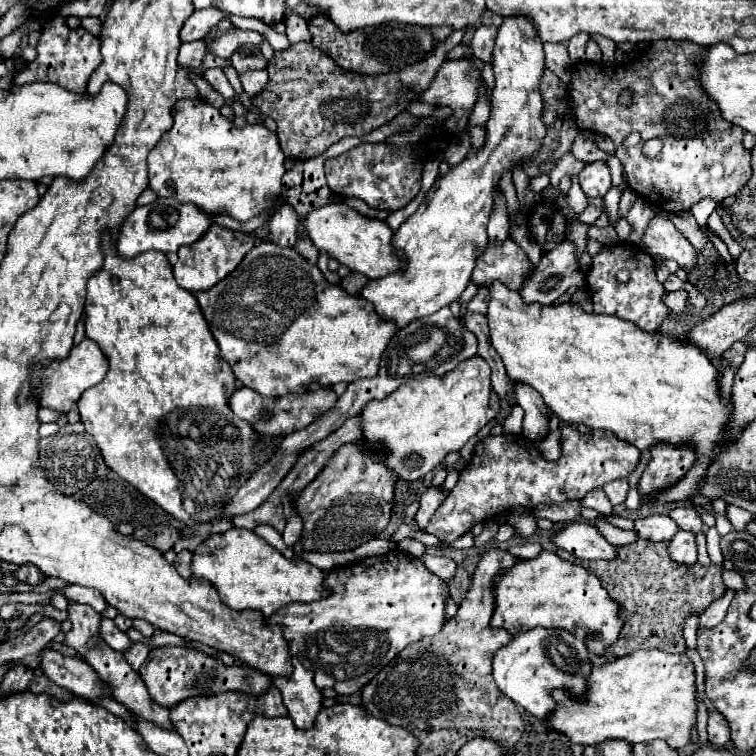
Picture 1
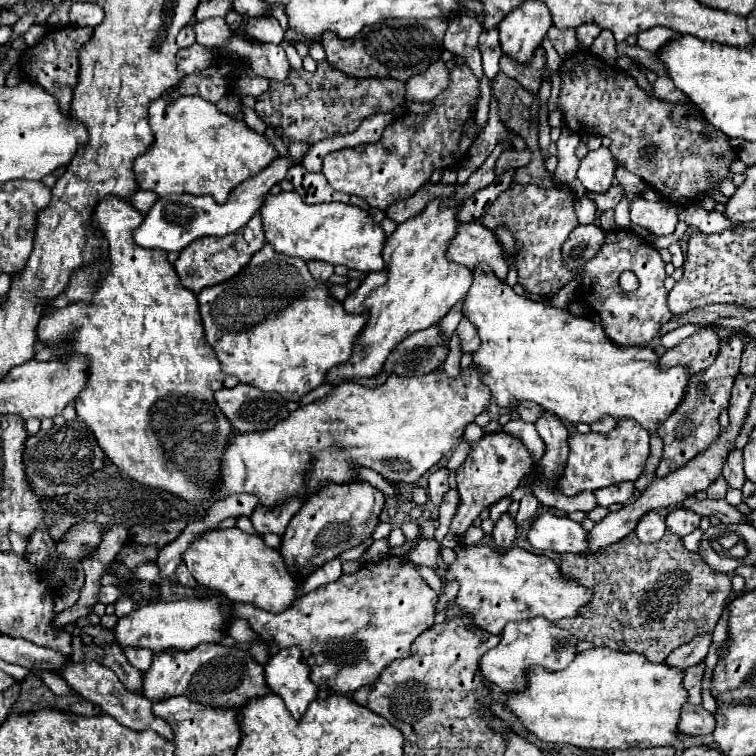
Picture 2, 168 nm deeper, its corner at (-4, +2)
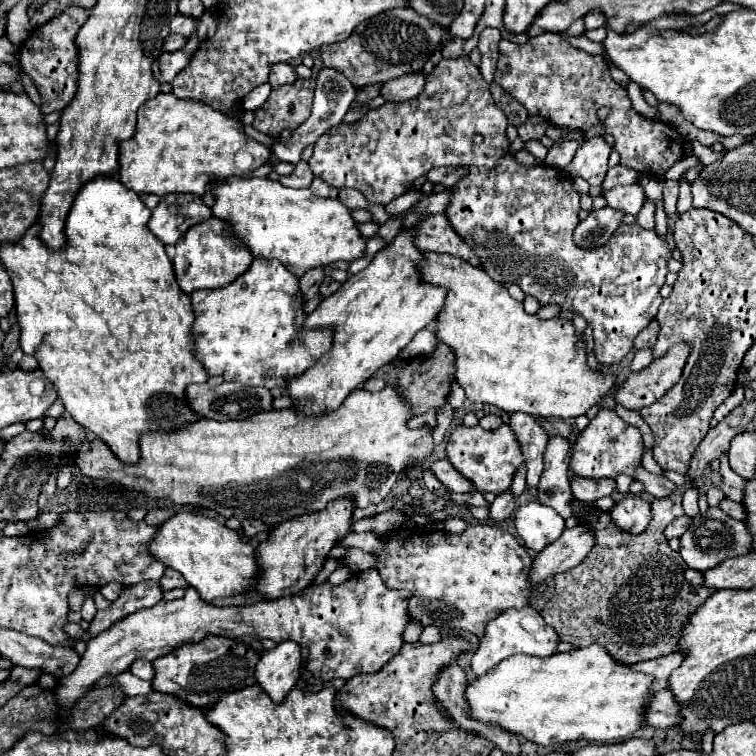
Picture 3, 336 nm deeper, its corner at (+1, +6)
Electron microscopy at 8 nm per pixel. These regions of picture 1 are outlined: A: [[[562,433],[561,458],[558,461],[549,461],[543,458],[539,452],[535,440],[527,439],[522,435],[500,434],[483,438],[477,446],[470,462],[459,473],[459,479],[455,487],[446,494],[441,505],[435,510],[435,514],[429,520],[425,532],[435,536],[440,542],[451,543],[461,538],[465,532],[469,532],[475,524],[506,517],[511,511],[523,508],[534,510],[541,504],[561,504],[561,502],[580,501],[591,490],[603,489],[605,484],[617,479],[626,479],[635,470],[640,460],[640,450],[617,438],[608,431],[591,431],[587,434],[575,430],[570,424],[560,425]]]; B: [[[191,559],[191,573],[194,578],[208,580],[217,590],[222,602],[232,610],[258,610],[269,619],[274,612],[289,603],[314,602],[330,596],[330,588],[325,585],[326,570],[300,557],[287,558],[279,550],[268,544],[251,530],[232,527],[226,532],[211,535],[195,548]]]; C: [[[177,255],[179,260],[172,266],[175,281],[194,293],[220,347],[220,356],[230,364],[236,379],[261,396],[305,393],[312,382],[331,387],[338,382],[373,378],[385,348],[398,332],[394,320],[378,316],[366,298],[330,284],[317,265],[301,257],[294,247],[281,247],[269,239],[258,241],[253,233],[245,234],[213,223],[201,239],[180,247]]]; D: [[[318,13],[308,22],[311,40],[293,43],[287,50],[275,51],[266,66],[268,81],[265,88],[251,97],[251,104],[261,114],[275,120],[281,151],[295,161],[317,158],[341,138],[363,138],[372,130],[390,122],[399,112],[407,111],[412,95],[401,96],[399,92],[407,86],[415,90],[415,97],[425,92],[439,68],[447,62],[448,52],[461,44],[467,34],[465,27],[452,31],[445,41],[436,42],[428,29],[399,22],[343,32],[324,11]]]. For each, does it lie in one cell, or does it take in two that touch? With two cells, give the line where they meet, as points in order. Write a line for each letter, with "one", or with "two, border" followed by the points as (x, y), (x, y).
A: one
B: one
C: two, border (257, 240), (255, 245), (240, 260), (231, 273), (210, 288), (193, 292)
D: two, border (310, 40), (345, 69), (363, 74), (399, 71), (419, 61), (436, 42)

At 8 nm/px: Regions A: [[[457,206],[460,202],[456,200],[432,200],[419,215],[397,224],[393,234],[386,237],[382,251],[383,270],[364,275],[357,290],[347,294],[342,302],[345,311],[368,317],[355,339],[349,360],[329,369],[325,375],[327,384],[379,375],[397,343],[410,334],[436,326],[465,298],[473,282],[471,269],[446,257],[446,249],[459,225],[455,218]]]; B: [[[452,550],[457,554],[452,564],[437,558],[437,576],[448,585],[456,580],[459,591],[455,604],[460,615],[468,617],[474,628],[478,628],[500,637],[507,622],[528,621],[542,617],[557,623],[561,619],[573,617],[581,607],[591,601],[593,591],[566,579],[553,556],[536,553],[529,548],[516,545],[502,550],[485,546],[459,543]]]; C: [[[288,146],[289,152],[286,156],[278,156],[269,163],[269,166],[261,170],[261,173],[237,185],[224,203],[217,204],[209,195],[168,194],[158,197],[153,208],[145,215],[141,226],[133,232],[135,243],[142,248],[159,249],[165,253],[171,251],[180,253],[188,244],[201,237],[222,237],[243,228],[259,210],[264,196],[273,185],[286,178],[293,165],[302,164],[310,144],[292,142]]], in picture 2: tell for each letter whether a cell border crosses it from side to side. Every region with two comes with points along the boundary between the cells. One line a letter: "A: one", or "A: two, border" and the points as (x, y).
A: one
B: one
C: one

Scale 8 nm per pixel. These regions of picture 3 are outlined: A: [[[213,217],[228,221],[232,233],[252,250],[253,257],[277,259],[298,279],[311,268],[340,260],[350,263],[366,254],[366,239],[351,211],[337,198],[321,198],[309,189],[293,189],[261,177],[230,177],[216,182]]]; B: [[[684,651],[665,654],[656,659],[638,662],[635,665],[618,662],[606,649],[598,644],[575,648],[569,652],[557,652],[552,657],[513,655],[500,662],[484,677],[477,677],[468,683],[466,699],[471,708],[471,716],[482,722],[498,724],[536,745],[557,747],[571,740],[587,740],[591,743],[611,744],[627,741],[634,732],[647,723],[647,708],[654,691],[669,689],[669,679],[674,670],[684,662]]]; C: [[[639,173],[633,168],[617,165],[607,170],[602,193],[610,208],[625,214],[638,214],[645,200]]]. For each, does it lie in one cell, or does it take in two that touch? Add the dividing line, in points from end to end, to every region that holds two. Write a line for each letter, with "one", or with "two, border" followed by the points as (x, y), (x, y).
A: one
B: two, border (631, 667), (645, 673), (650, 673), (653, 676), (650, 685), (653, 691)
C: two, border (638, 184), (616, 185), (603, 193)

